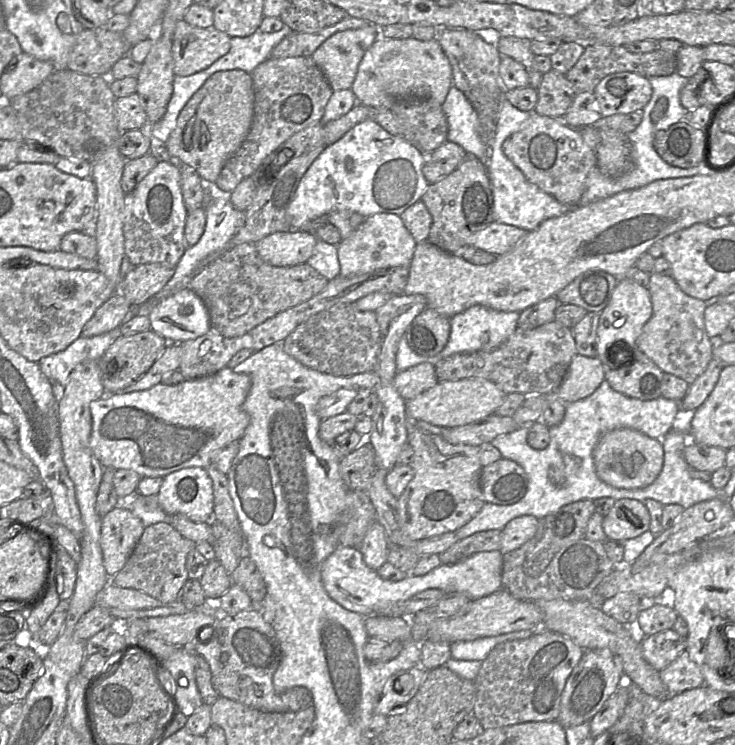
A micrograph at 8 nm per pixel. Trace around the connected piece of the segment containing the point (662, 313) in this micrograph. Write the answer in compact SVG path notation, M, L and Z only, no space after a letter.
M649 274L648 290L652 315L637 338L636 348L629 350L641 351L664 373L672 374L691 384L712 360L713 348L717 341L711 339L706 332L704 312L707 303L685 294L672 276Z

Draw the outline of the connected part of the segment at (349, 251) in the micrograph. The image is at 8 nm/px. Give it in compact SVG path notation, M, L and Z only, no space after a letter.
M378 213L364 222L337 245L340 275L351 277L398 266L409 266L417 243L399 215Z

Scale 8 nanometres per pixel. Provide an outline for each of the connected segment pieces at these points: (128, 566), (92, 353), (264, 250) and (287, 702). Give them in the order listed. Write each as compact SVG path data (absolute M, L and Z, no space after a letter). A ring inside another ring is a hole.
M160 522L147 526L127 562L110 578L110 583L121 588L142 591L161 602L176 601L188 580L186 558L193 548L194 542L182 536L167 523Z
M117 328L93 337L80 336L66 349L46 356L38 362L41 372L54 385L57 402L60 401L63 389L74 368L82 362L98 361L120 335Z
M286 230L269 234L255 243L259 256L276 267L306 263L312 256L318 238L305 230Z
M256 606L234 615L219 615L211 626L200 629L198 640L190 648L209 664L212 684L221 697L265 712L296 712L314 706L312 693L304 686L275 691L273 676L283 653L274 629Z

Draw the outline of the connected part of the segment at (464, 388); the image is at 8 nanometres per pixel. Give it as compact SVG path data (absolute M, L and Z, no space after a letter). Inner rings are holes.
M483 378L438 381L433 387L406 401L406 413L411 422L425 421L436 426L453 428L494 414L505 396L495 383Z

